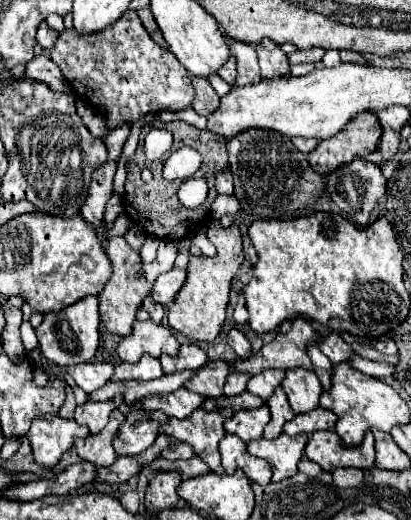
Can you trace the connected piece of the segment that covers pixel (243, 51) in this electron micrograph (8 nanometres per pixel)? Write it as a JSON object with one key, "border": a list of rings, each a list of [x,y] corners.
{"border":[[[223,35],[223,37],[225,37],[227,47],[229,47],[231,55],[235,57],[235,63],[237,63],[237,81],[235,81],[235,85],[237,87],[243,87],[243,85],[251,85],[251,83],[261,81],[255,47],[249,45],[249,43],[231,39],[227,35]]]}

